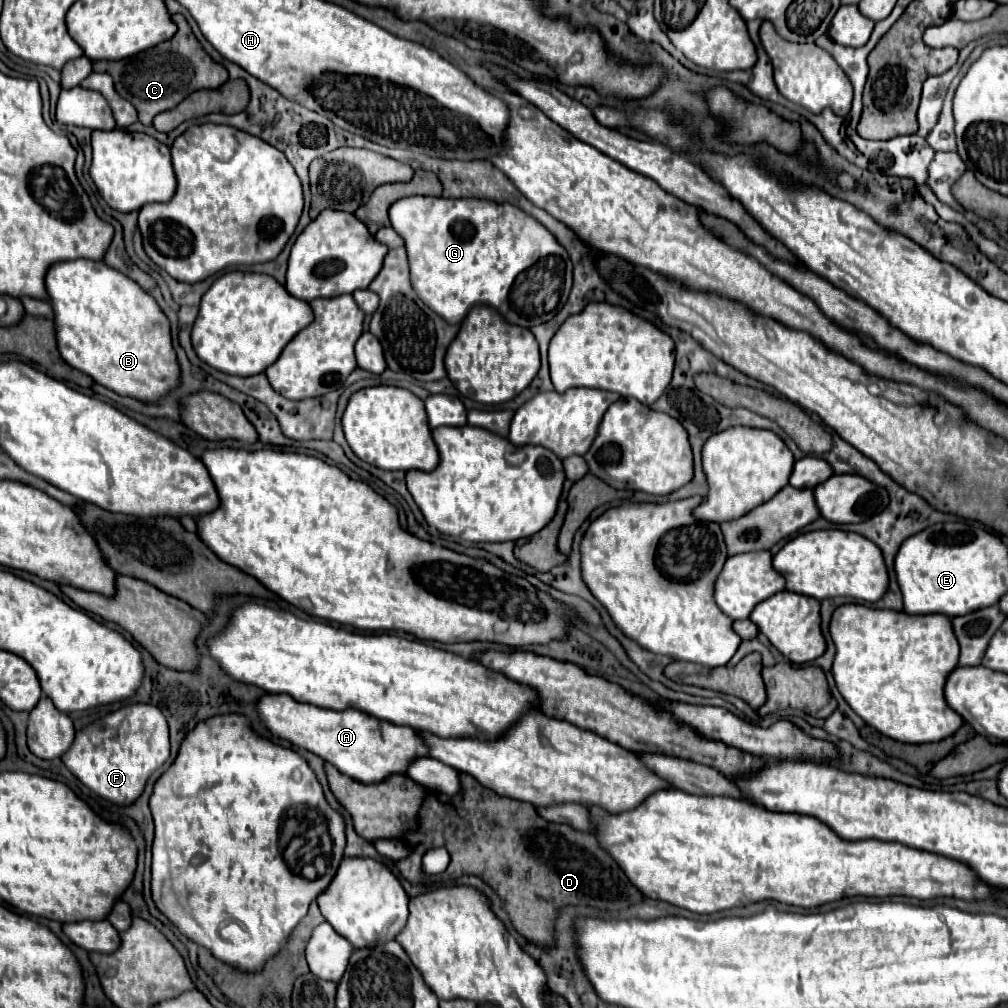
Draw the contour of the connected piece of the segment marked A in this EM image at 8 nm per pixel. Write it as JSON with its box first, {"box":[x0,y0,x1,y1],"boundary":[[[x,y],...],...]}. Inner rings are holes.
{"box":[256,693,428,783],"boundary":[[[266,693],[258,699],[256,711],[272,735],[308,749],[332,763],[338,771],[344,771],[344,775],[352,775],[352,779],[360,779],[362,783],[376,783],[376,779],[384,779],[384,775],[392,775],[392,771],[404,773],[404,767],[414,757],[424,757],[428,751],[414,729],[380,721],[358,709],[332,711],[298,703],[290,695]]]}

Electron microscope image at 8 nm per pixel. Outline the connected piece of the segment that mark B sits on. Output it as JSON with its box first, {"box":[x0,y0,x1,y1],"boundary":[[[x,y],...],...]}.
{"box":[46,261,180,401],"boundary":[[[58,261],[52,263],[46,271],[46,291],[48,303],[54,311],[58,351],[70,367],[90,375],[96,383],[112,389],[118,395],[134,397],[140,401],[156,401],[166,391],[178,385],[180,369],[176,353],[172,349],[168,319],[160,311],[156,301],[146,291],[142,291],[132,279],[102,261]]]}

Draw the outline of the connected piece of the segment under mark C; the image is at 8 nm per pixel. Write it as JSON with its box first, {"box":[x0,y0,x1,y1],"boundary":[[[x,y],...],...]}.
{"box":[94,15,228,125],"boundary":[[[172,15],[172,21],[178,25],[176,35],[170,41],[152,47],[152,51],[142,51],[122,61],[94,63],[94,71],[112,75],[116,91],[136,107],[138,121],[144,125],[152,125],[154,115],[176,107],[184,97],[198,91],[198,87],[216,89],[228,81],[228,71],[210,59],[210,55],[194,37],[186,19],[182,15]]]}

